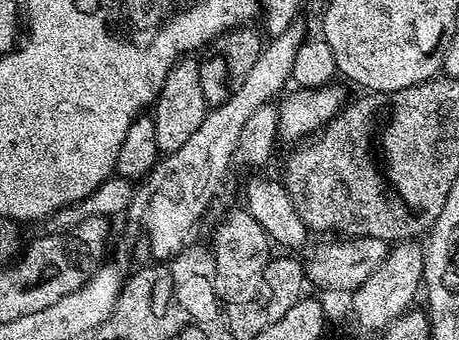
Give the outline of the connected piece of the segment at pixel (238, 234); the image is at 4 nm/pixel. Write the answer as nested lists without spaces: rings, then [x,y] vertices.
[[[246,208],[230,210],[222,218],[222,223],[214,230],[214,263],[216,276],[212,279],[217,301],[227,302],[230,308],[246,308],[258,298],[258,289],[262,287],[262,273],[272,257],[272,243],[264,228]]]

